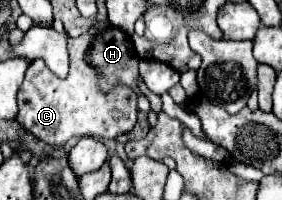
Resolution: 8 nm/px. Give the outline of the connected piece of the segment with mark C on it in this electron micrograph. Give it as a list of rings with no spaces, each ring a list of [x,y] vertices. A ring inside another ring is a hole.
[[[109,22],[105,24],[97,24],[95,28],[91,28],[91,32],[87,32],[87,36],[79,36],[79,38],[69,38],[69,54],[71,54],[71,70],[69,76],[65,80],[57,78],[43,60],[33,60],[27,68],[25,74],[25,82],[19,88],[19,116],[17,122],[21,122],[21,126],[25,130],[29,130],[35,138],[43,140],[45,144],[65,144],[69,138],[73,136],[81,136],[81,138],[97,138],[97,140],[115,140],[121,134],[129,134],[137,122],[137,94],[131,92],[129,88],[115,88],[115,92],[111,92],[111,96],[103,96],[97,88],[95,88],[95,72],[91,72],[89,64],[83,60],[83,52],[87,48],[87,40],[91,40],[91,36],[95,36],[95,32],[99,32],[99,28],[105,28]]]

